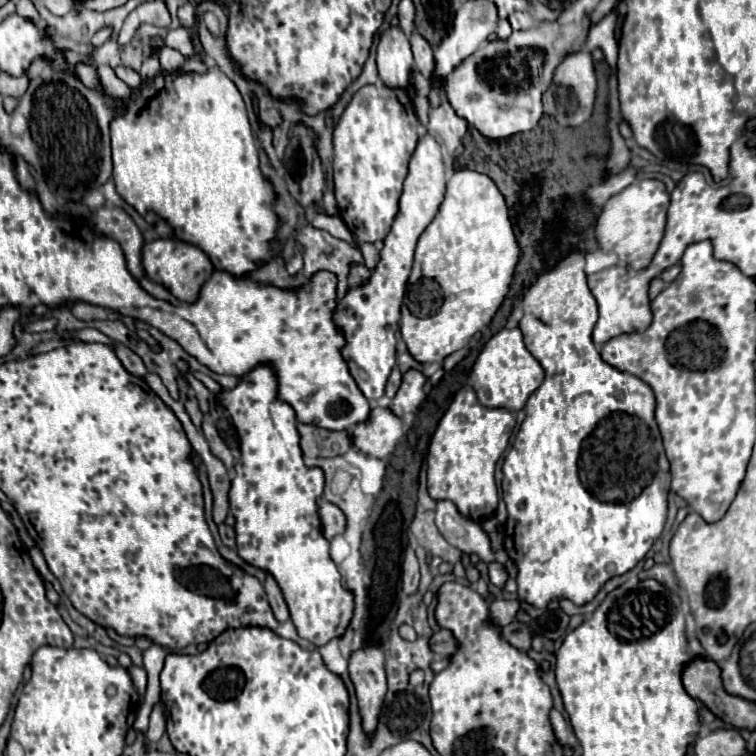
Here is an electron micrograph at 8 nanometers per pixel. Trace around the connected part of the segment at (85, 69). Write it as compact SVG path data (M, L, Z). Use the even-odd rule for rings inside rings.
M78 64L78 66L76 66L76 76L78 76L78 78L80 78L88 88L98 88L98 80L96 80L94 66Z

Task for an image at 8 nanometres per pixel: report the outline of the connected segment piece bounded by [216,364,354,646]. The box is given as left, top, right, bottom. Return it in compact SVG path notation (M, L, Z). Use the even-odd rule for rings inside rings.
M262 364L262 366L254 368L250 374L246 374L246 376L240 380L240 384L238 384L234 390L220 390L220 392L216 394L216 404L224 406L224 408L230 412L232 422L234 422L234 426L236 426L236 430L238 430L238 436L240 436L240 452L242 452L242 454L239 462L235 465L236 478L232 480L232 488L230 488L230 512L234 514L236 521L234 525L236 533L236 550L238 550L238 554L240 554L248 564L258 566L258 568L270 572L270 574L276 578L278 586L282 588L284 600L286 600L286 604L288 604L288 608L290 608L290 618L292 618L292 622L294 622L294 626L296 626L300 638L310 640L314 646L324 646L324 644L330 642L332 638L338 638L338 636L342 636L342 634L346 632L346 628L348 628L348 624L350 624L350 620L352 620L352 614L354 614L354 596L352 596L350 590L346 590L346 588L342 586L342 578L340 578L340 574L338 574L338 570L336 570L336 564L332 562L332 558L330 558L330 554L328 554L328 540L320 534L320 516L316 514L316 500L322 496L322 490L324 490L324 474L322 474L320 468L306 468L306 466L304 466L302 450L300 450L300 436L298 436L298 430L296 430L296 416L294 416L294 410L292 410L286 402L278 402L278 398L276 398L276 376L274 376L274 372L272 372L270 366Z

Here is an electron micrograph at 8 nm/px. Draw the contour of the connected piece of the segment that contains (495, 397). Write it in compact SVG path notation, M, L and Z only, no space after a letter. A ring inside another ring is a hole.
M504 328L486 342L484 350L480 352L478 360L474 362L470 380L472 380L472 388L476 390L476 396L482 406L506 408L510 412L518 412L524 408L530 394L542 384L544 368L526 350L524 340L522 340L522 332L518 328L512 328L512 330Z

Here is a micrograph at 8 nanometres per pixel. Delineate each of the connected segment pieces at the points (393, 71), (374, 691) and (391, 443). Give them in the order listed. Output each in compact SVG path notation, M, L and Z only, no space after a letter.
M392 26L382 32L380 44L376 50L378 74L388 86L406 88L410 76L418 74L412 70L412 50L410 40L398 26Z
M364 646L350 656L350 680L356 688L358 710L362 718L362 730L372 736L378 726L378 716L382 710L386 694L386 674L384 674L384 652L378 646Z
M372 408L368 420L352 430L356 448L376 458L390 456L402 434L402 420L390 408Z

